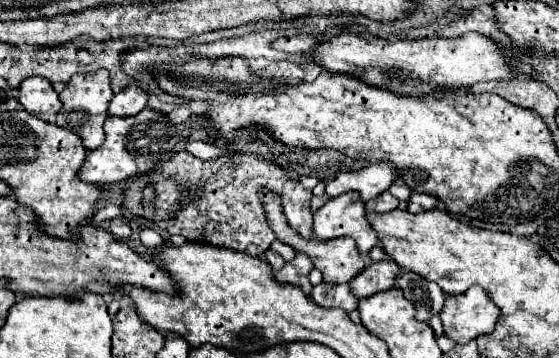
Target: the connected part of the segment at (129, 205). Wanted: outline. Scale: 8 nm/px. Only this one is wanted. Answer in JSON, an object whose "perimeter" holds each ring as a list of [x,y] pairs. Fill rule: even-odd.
{"perimeter":[[[187,151],[171,155],[161,167],[155,167],[143,179],[129,179],[123,189],[123,207],[133,217],[143,217],[141,205],[141,187],[151,185],[155,189],[155,217],[153,223],[169,235],[181,235],[187,241],[207,243],[215,247],[227,247],[235,251],[249,253],[253,257],[263,255],[271,243],[277,239],[269,221],[265,217],[259,191],[271,191],[281,197],[283,213],[289,227],[305,239],[313,237],[313,215],[311,215],[311,197],[313,193],[303,189],[299,181],[293,181],[285,171],[273,161],[257,153],[233,153],[215,157],[209,161],[197,159]]]}

